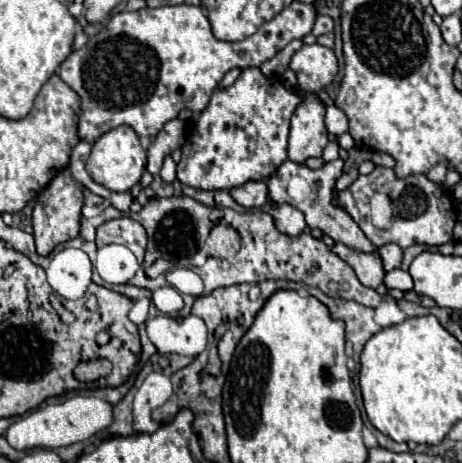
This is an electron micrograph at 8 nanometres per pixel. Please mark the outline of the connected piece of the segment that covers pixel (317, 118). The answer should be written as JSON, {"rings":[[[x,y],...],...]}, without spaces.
{"rings":[[[303,94],[303,102],[290,121],[289,160],[303,164],[307,158],[319,158],[323,154],[329,142],[323,118],[325,104],[315,94]]]}

